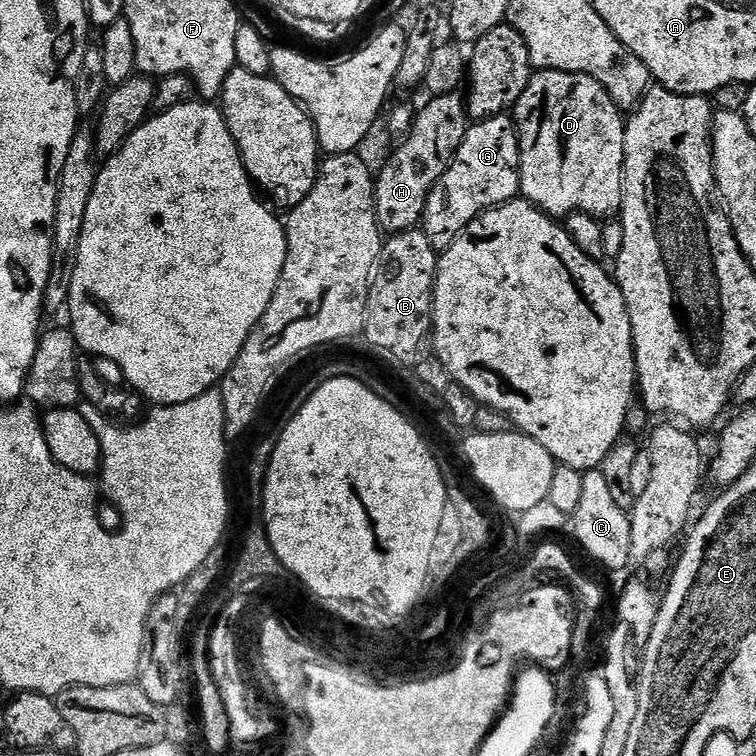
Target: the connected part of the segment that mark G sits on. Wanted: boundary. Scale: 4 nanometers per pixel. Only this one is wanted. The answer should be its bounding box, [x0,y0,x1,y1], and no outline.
[422,115,520,253]

